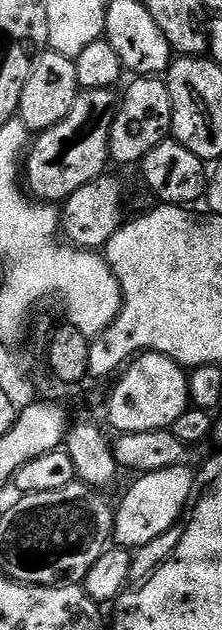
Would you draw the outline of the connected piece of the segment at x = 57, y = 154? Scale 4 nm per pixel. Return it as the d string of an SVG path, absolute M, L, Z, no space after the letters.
M112 88L80 90L65 121L34 136L25 155L25 187L36 200L55 205L65 201L81 185L100 178L109 164L109 133L115 120L117 95Z

